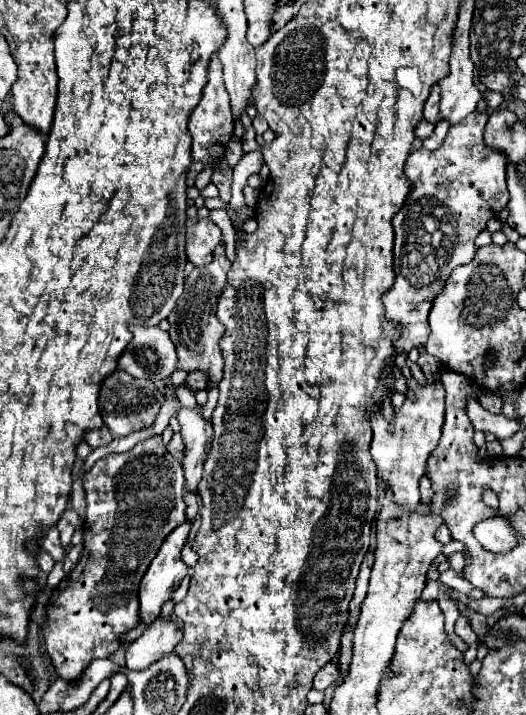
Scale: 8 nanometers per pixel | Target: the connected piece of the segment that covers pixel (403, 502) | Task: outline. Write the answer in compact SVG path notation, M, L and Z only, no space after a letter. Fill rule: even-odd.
M411 379L407 383L405 403L393 417L393 427L379 413L371 417L373 427L371 455L377 465L377 473L381 473L385 487L393 491L395 503L399 503L399 507L405 511L415 511L419 503L419 479L425 473L427 457L431 455L441 437L443 405L445 405L445 389L439 379L435 381L427 379L425 383L417 383Z

